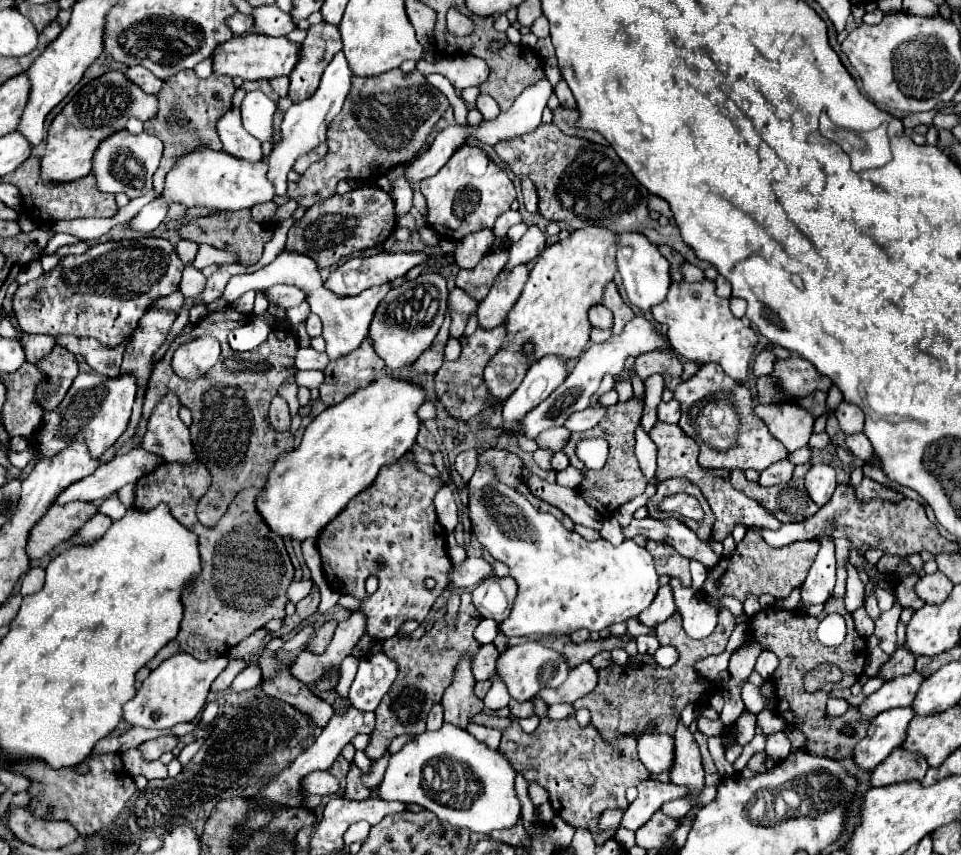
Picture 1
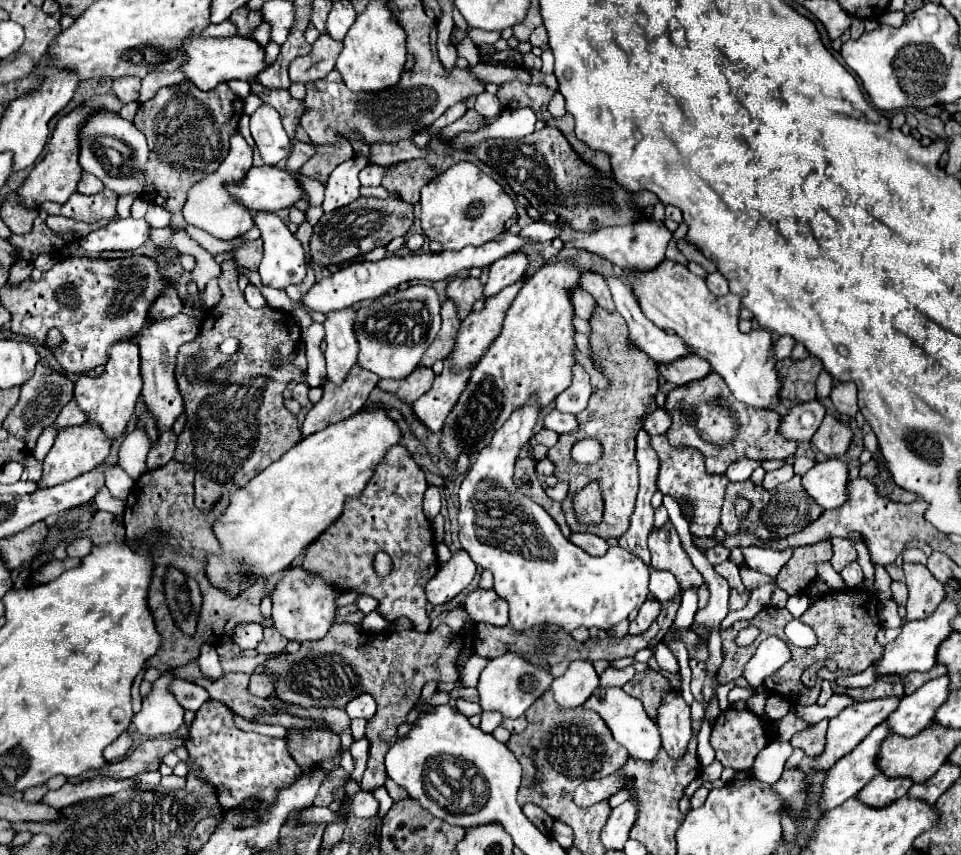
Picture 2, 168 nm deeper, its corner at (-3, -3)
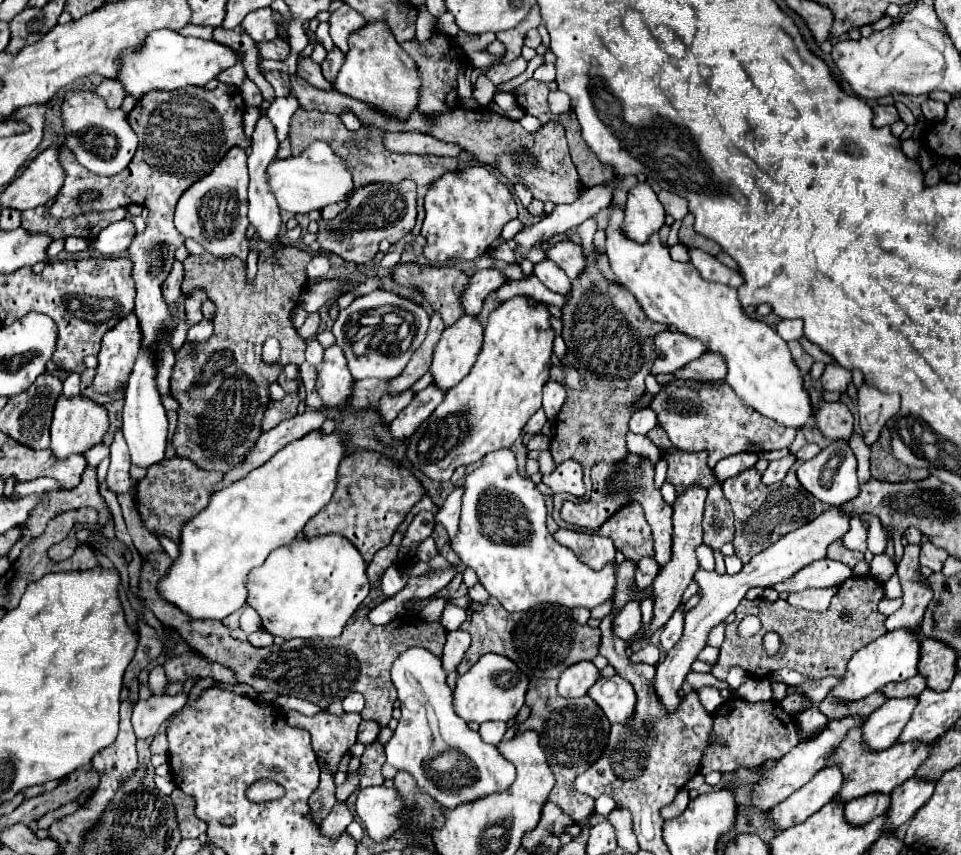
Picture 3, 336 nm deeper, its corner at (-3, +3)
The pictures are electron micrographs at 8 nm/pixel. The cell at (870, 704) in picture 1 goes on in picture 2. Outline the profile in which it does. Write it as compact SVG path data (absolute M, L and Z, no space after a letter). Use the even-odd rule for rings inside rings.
M887 696L885 700L869 700L869 702L857 702L845 710L841 710L835 718L829 720L829 728L827 728L827 744L823 754L815 760L815 770L829 770L839 758L843 758L849 750L853 750L877 724L881 724L893 710L897 710L901 698L897 696Z

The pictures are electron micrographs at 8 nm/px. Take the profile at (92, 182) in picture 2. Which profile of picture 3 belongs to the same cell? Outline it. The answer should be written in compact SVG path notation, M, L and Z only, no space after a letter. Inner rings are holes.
M219 84L215 90L203 90L187 86L171 92L149 92L135 108L129 112L129 126L139 138L139 148L131 164L117 176L99 178L85 170L73 156L67 144L59 148L59 164L65 170L65 182L59 190L55 204L49 208L53 218L69 218L93 210L115 210L119 206L141 204L149 210L145 220L145 230L137 232L129 246L129 260L133 262L133 282L135 282L135 314L141 324L143 342L157 348L157 388L159 394L169 394L169 378L175 364L175 354L171 350L171 336L161 336L161 322L169 318L167 302L161 296L161 284L169 276L173 266L173 254L185 244L185 238L173 226L173 210L181 194L207 176L215 164L227 154L229 148L249 148L251 138L243 134L243 110L245 104L235 86ZM85 190L95 190L99 198L89 204L81 204L79 198Z

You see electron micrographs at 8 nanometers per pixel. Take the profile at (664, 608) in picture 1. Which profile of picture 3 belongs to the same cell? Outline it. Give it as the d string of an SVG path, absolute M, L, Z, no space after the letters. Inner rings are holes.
M627 602L617 618L613 618L613 632L621 640L629 640L637 630L641 628L641 612L639 612L639 602Z

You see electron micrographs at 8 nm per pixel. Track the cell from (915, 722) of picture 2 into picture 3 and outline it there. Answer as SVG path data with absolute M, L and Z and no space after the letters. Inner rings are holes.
M891 698L877 708L861 726L861 742L865 750L881 752L895 744L907 724L917 698Z

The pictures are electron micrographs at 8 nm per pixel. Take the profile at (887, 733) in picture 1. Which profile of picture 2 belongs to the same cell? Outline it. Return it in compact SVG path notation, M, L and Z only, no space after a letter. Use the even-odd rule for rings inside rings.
M883 722L879 724L877 728L873 728L867 738L857 744L857 748L853 748L847 756L843 756L841 760L837 760L837 764L833 764L833 768L827 772L827 780L823 784L823 800L821 800L821 806L831 810L831 808L837 808L841 806L845 800L853 798L859 794L859 790L877 774L881 774L881 770L877 768L877 752L881 752L881 744L883 740L889 736L889 724Z

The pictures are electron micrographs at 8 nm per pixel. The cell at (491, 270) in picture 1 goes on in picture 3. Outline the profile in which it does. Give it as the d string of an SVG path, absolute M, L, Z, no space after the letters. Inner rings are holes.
M397 264L391 278L405 286L419 290L429 306L441 314L445 326L455 324L461 316L459 296L467 286L469 278L451 266L419 266L419 264Z

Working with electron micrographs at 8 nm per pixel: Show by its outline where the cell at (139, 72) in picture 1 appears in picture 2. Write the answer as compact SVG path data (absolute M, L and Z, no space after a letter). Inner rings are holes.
M135 76L131 78L121 78L113 82L113 94L117 94L123 102L137 102L139 100L139 88L141 88L141 80L137 80Z

